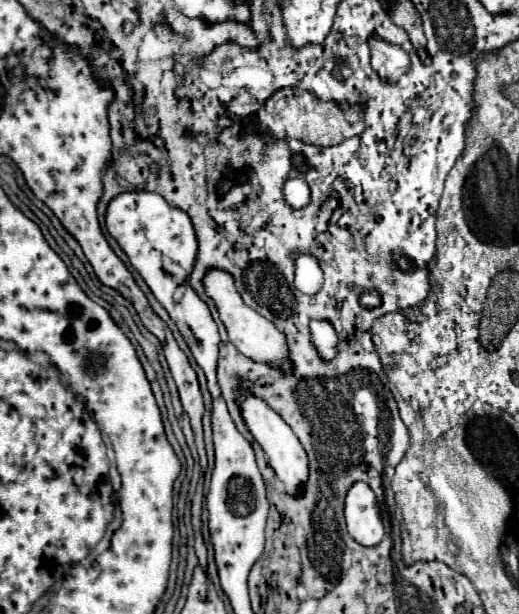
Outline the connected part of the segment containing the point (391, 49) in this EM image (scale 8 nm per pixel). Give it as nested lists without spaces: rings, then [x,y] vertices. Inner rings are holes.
[[[377,36],[371,38],[371,66],[381,78],[399,80],[409,70],[409,54],[395,44],[389,44]]]

